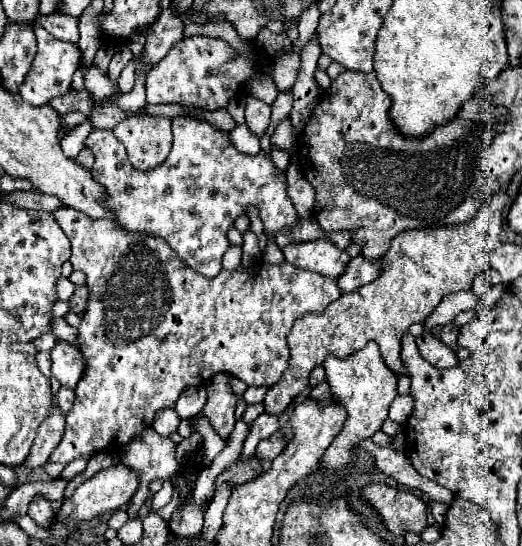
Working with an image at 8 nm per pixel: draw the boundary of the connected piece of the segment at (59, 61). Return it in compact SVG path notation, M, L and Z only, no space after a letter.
M34 24L34 34L38 40L38 52L36 58L24 78L24 82L18 88L20 98L28 104L28 106L46 106L52 98L62 96L70 90L72 84L72 74L76 72L76 68L80 66L80 46L74 42L60 42L56 38L52 38L52 34L48 34L42 26Z

